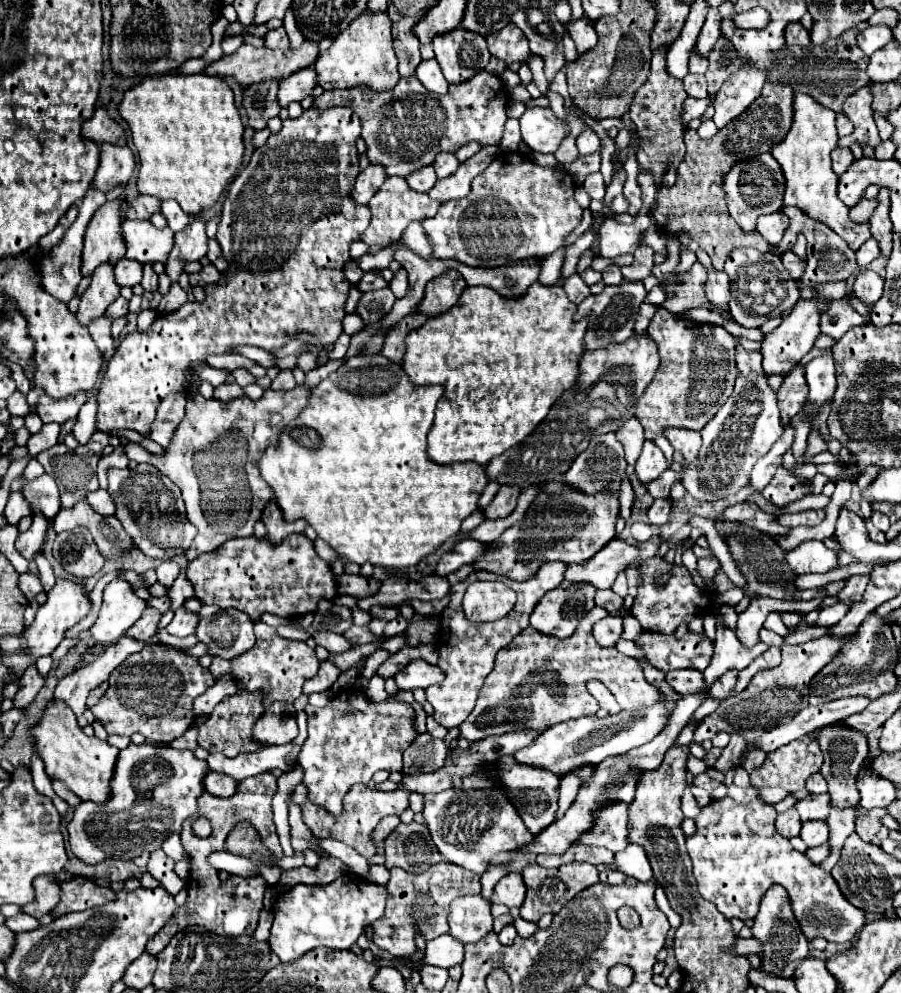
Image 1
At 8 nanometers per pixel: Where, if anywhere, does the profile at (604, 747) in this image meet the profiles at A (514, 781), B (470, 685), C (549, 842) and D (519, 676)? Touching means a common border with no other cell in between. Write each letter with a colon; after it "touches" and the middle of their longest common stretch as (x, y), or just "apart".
A: touches (535, 766)
B: apart
C: touches (646, 742)
D: touches (643, 707)

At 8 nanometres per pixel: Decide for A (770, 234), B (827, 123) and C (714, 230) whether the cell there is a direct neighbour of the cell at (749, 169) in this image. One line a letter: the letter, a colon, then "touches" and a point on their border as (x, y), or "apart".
A: touches (764, 214)
B: touches (783, 176)
C: touches (724, 192)

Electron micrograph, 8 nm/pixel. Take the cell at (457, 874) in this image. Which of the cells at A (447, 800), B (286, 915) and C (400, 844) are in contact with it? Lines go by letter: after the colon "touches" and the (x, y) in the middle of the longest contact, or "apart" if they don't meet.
A: touches (461, 866)
B: touches (384, 906)
C: touches (415, 871)

